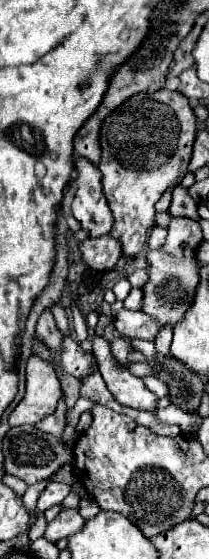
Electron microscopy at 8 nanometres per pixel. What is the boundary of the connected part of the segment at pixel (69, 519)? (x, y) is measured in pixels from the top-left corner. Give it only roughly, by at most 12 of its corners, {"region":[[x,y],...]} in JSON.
{"region":[[61,510],[47,524],[45,540],[57,542],[83,526],[79,510]]}

